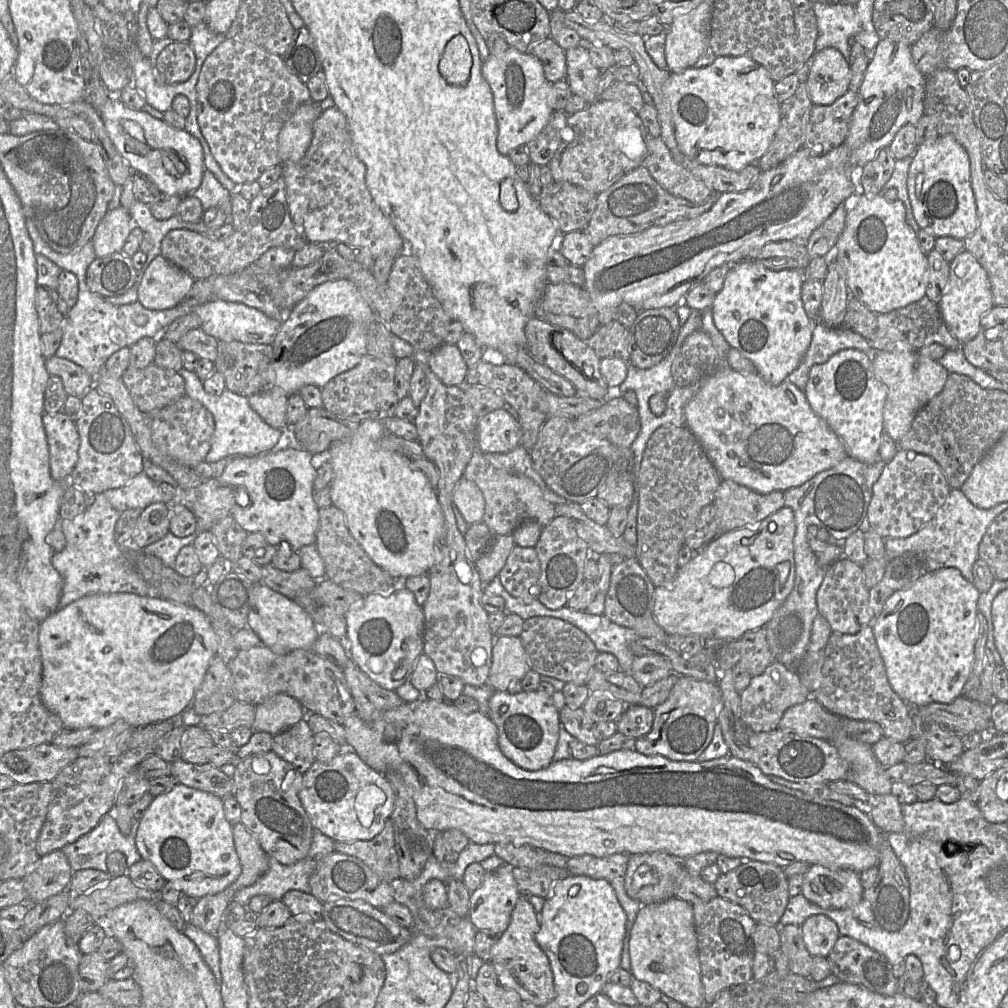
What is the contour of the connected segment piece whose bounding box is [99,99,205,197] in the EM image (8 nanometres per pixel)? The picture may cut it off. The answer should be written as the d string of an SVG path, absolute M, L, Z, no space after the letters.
M108 99L99 114L114 146L133 173L151 180L161 193L185 197L200 186L205 171L203 148L185 129L175 129L147 112L132 110L121 99Z

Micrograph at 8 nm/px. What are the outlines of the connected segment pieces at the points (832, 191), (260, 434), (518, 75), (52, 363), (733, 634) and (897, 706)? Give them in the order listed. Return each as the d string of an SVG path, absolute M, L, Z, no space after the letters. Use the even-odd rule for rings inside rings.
M844 143L823 156L813 156L806 148L800 148L775 168L761 171L758 179L749 189L742 192L722 193L708 211L697 216L696 218L674 221L662 226L653 226L646 230L643 230L642 232L634 234L614 235L608 237L600 244L594 246L589 259L583 265L585 276L583 288L588 292L593 303L598 309L599 325L602 326L613 321L615 319L616 310L622 303L630 304L638 312L661 307L676 307L676 302L679 300L679 298L683 297L683 295L685 295L695 283L701 283L705 276L712 269L725 263L736 263L742 260L746 260L751 250L760 248L768 242L781 240L808 242L808 239L812 232L817 229L834 212L838 205L843 204L843 202L855 192L855 186L851 180L850 174L852 168L853 167L850 165L850 150Z
M185 368L179 371L185 381L186 395L200 402L209 410L215 423L211 448L205 458L208 463L217 462L227 457L257 456L269 452L279 443L283 431L266 423L249 405L248 397L225 389L219 396L209 394L204 390L203 381L195 372Z
M509 47L501 55L488 55L482 64L482 75L490 86L498 126L497 149L508 155L514 148L527 145L547 125L555 109L557 95L547 81L540 60Z
M52 356L45 360L50 375L59 376L68 396L82 397L94 386L93 377L78 364Z
M783 506L760 522L746 524L718 536L678 569L672 588L655 587L653 614L666 634L699 635L703 639L733 641L744 633L765 627L791 593L795 583L794 512Z
M871 625L862 628L856 634L840 634L840 633L831 634L824 648L824 663L821 668L821 681L815 690L810 691L810 698L814 698L823 706L823 708L825 708L828 712L832 714L836 714L838 716L851 719L851 720L873 721L878 723L882 727L883 738L892 739L894 741L901 742L901 743L905 743L912 738L912 727L913 727L912 709L904 700L902 700L895 693L895 691L892 689L891 685L889 684L883 659L877 647L875 636L873 633L873 628Z

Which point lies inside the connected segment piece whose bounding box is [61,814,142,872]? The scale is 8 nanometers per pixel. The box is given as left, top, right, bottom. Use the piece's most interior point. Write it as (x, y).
(90, 851)

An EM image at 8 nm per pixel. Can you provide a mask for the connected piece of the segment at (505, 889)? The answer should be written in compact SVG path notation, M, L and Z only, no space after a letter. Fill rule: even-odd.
M504 864L485 872L480 887L471 893L468 918L478 931L501 935L509 926L513 909L522 896L512 869L510 865Z

